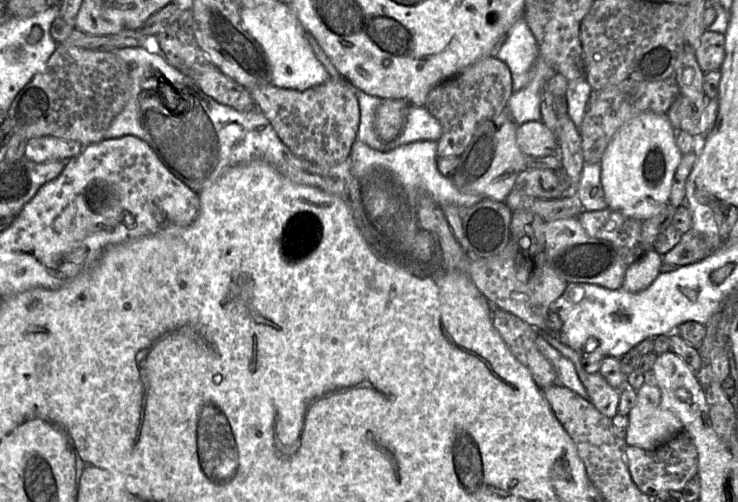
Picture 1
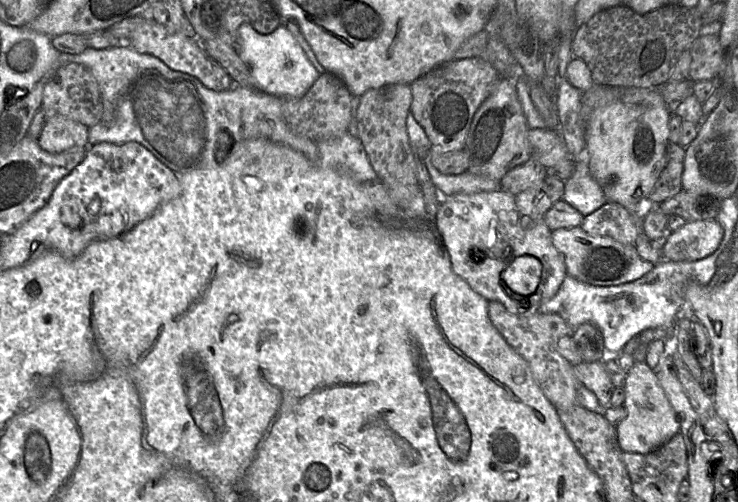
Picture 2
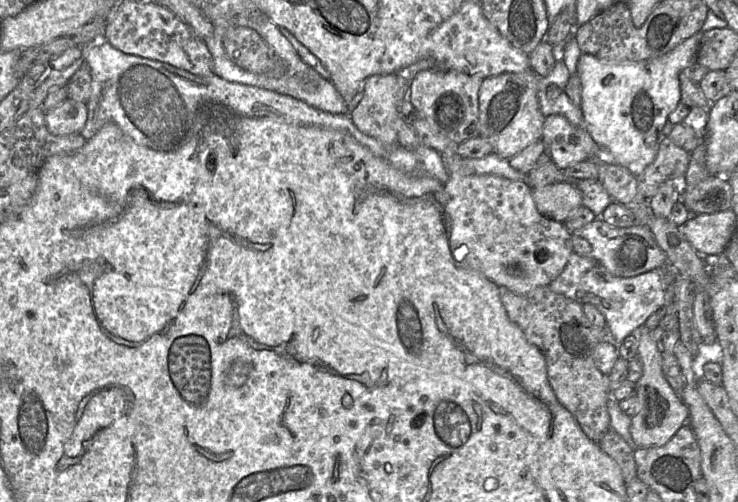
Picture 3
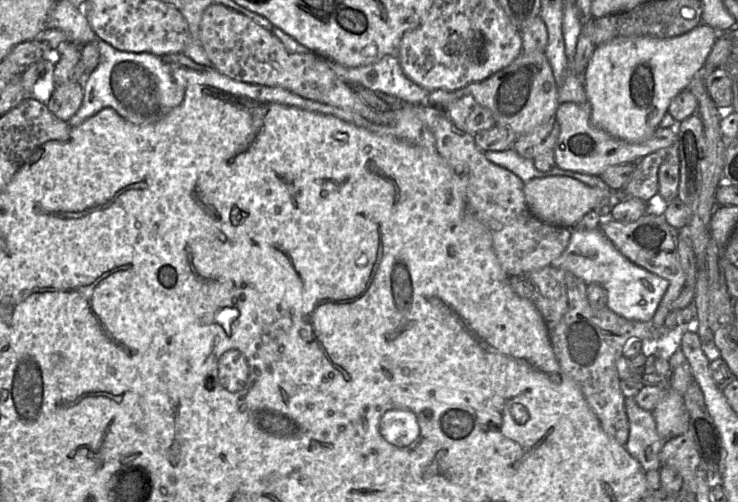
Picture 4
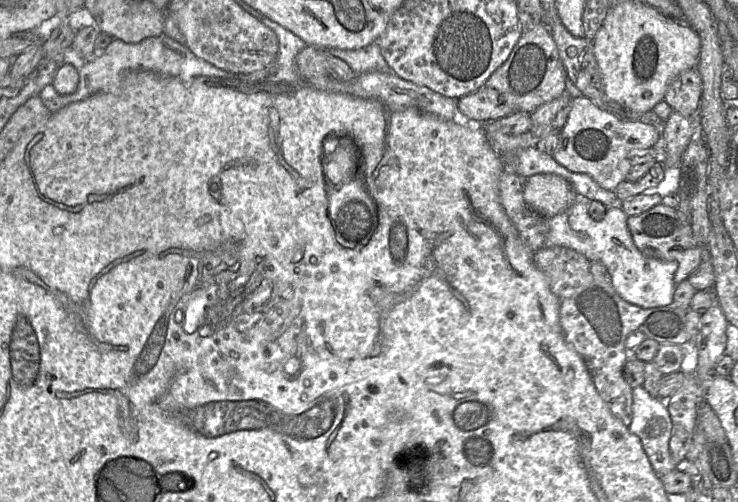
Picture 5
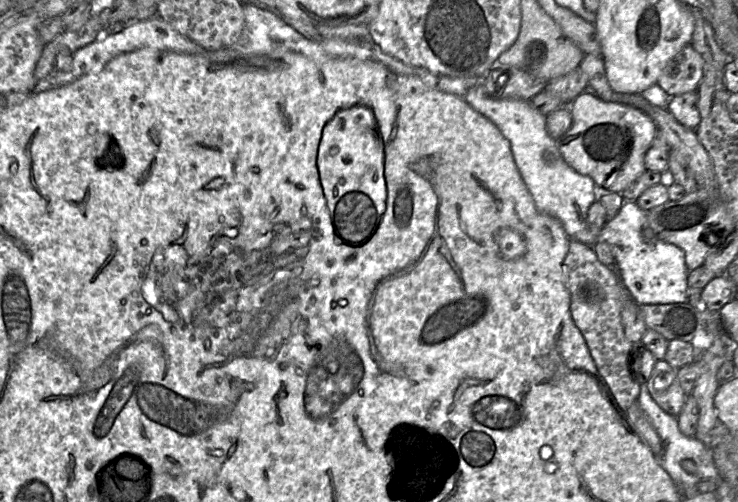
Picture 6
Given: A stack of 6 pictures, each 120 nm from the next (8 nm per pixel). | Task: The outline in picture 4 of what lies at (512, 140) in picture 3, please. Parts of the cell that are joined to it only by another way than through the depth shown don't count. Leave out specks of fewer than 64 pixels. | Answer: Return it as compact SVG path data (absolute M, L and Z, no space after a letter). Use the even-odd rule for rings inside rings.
M522 51L510 65L489 78L458 90L432 91L426 103L445 108L465 95L472 95L480 105L491 111L496 124L509 126L519 137L555 117L560 106L558 87L545 52Z

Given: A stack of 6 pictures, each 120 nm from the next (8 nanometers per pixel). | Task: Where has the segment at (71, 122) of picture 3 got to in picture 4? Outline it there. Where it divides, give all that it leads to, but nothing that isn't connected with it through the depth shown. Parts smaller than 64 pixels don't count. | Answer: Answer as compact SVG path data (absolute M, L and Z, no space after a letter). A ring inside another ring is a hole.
M82 82L62 84L55 87L48 102L49 110L60 120L70 120L83 101Z

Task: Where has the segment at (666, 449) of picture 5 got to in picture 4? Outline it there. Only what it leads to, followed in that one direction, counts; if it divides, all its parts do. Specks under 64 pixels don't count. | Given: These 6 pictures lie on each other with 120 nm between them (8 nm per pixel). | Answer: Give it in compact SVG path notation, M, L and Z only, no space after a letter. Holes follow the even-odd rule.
M634 397L625 399L629 421L629 435L625 449L633 456L644 471L661 468L660 452L666 442L657 432L652 411L638 406Z

